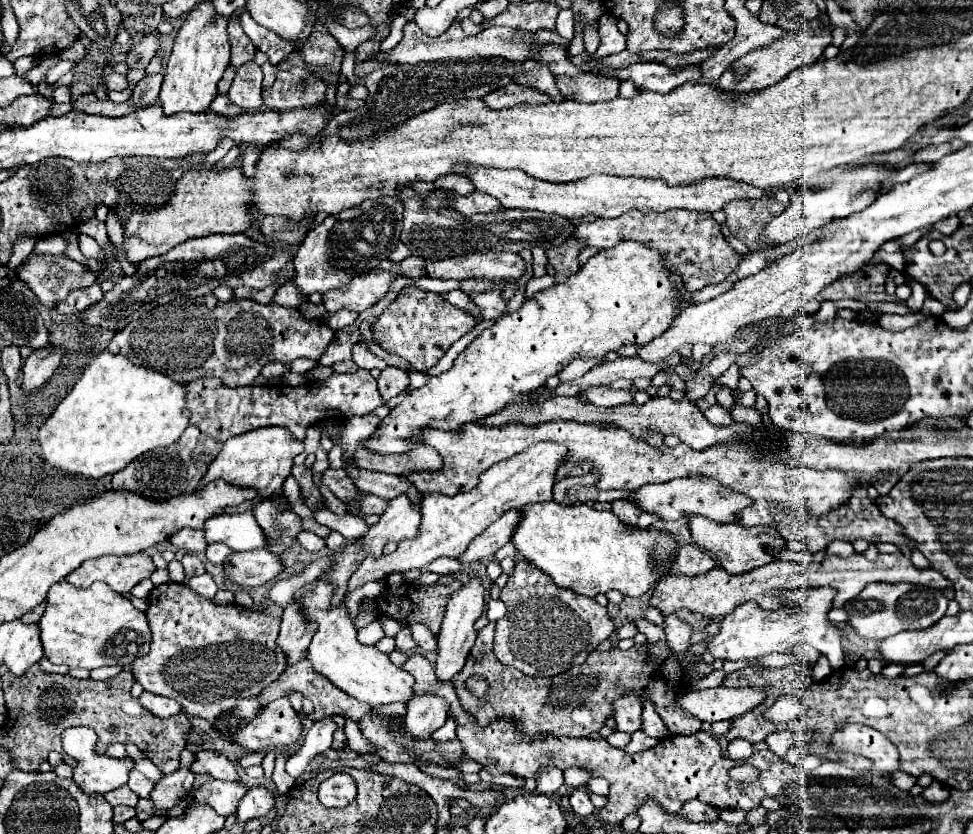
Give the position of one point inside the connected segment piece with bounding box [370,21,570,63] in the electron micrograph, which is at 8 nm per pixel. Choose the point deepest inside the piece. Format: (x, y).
(415, 47)

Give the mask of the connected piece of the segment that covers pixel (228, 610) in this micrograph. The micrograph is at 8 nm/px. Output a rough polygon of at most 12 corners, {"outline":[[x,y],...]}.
{"outline":[[154,587],[144,691],[212,723],[286,667],[280,619]]}

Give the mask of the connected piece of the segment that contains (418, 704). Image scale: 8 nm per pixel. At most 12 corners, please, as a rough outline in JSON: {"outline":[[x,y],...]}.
{"outline":[[436,695],[408,701],[404,731],[428,739],[448,719]]}

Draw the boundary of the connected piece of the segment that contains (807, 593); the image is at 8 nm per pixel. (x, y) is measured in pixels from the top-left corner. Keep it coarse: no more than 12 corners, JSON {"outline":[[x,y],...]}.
{"outline":[[836,591],[780,595],[794,607],[754,601],[720,621],[706,645],[714,659],[790,653],[810,643],[844,667],[838,627],[828,621]]}

